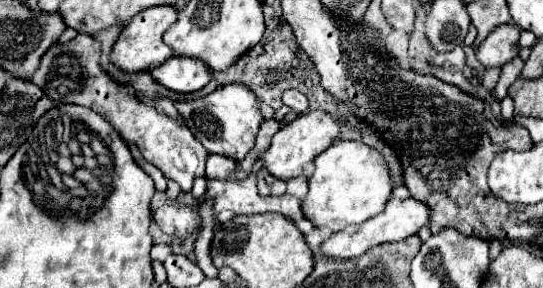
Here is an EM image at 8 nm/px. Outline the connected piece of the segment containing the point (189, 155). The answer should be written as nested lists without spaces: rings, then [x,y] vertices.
[[[78,34],[68,44],[56,44],[54,48],[50,48],[50,52],[46,52],[46,56],[42,56],[42,64],[32,76],[32,82],[42,88],[54,102],[92,108],[106,122],[110,122],[122,138],[134,142],[140,148],[142,156],[156,168],[160,168],[166,178],[176,180],[184,192],[190,192],[194,178],[204,176],[204,162],[208,156],[206,148],[202,148],[202,144],[194,140],[188,128],[180,126],[176,120],[148,106],[140,98],[130,96],[124,86],[116,84],[98,66],[98,58],[100,42],[96,42],[92,36]]]

